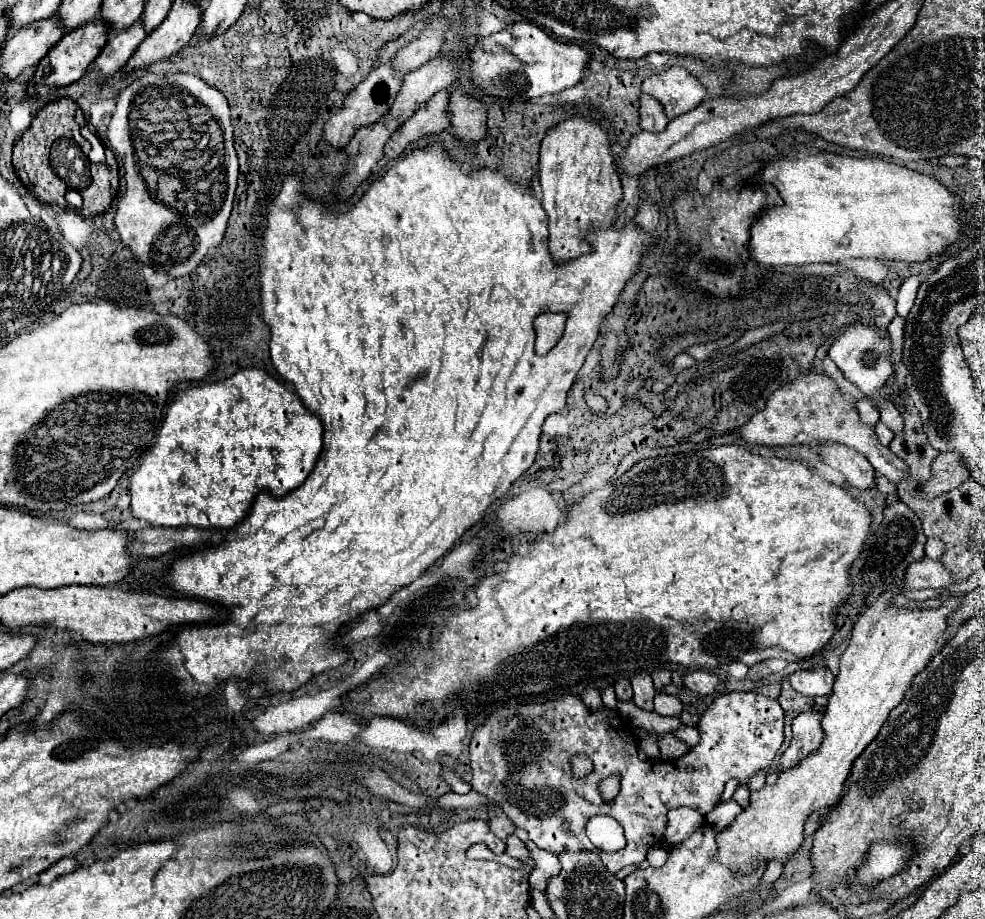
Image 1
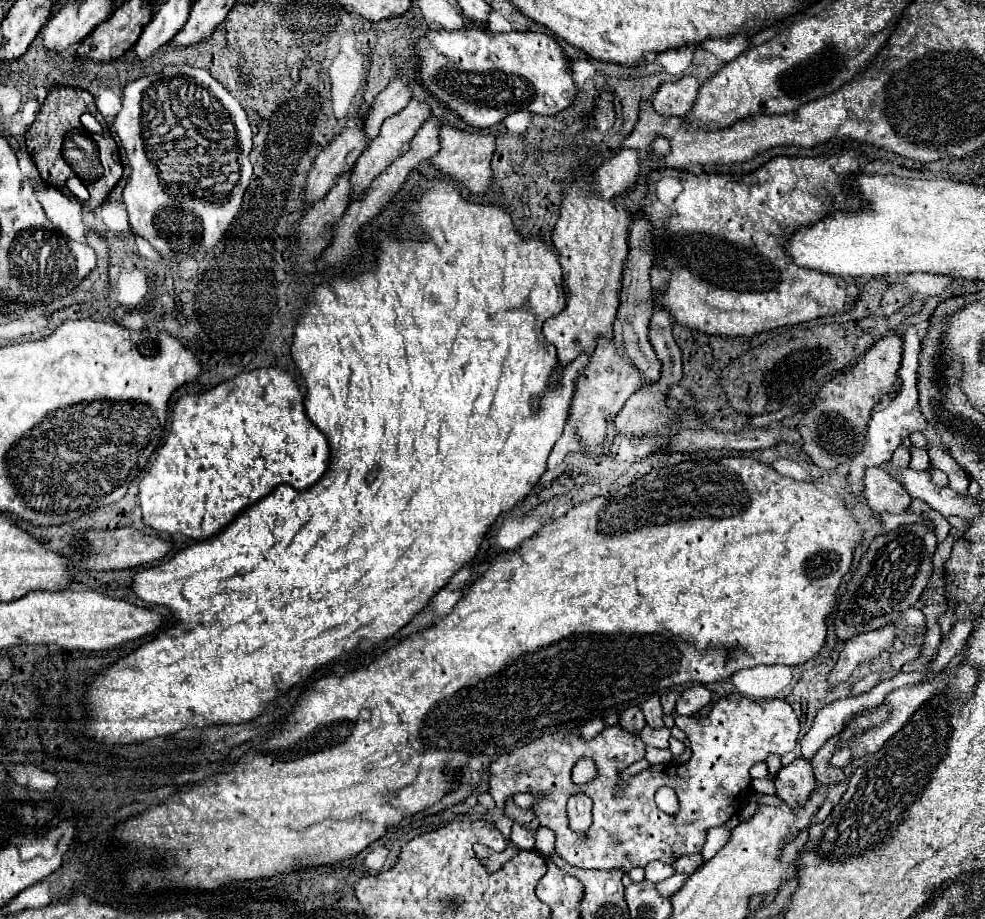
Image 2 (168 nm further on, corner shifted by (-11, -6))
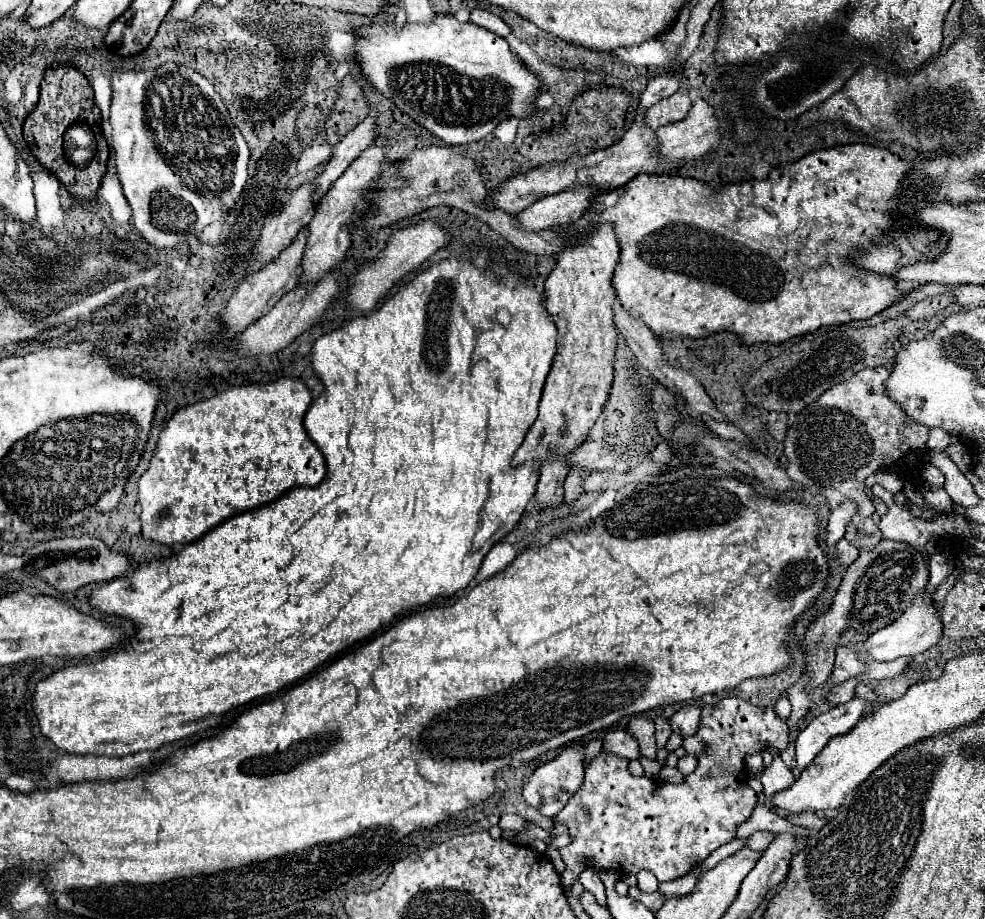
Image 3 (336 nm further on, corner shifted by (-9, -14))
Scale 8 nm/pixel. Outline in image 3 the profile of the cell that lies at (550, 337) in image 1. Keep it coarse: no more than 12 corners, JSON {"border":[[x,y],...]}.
{"border":[[567,244],[545,280],[557,354],[513,468],[563,458],[613,382],[619,246]]}

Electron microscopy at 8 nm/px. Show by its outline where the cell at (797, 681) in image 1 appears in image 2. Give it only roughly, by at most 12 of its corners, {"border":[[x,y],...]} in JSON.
{"border":[[895,624],[849,638],[829,684],[849,680],[859,662],[889,650]]}

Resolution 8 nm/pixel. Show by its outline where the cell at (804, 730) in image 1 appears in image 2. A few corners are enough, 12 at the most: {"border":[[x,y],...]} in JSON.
{"border":[[795,758],[775,778],[777,796],[799,806],[815,788],[811,760]]}

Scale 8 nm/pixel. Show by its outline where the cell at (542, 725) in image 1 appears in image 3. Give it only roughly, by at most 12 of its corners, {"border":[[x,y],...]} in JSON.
{"border":[[717,702],[681,784],[601,754],[555,816],[583,862],[677,880],[735,838],[743,758],[785,750],[775,710]]}

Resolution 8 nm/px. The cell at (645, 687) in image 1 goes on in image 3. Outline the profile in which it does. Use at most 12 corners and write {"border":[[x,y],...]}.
{"border":[[635,716],[627,732],[639,742],[639,754],[655,760],[655,724]]}

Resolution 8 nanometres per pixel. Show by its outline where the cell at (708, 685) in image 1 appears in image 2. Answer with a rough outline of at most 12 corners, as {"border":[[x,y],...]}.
{"border":[[691,686],[677,700],[677,714],[691,716],[711,700],[711,690]]}

